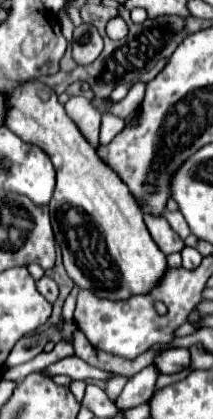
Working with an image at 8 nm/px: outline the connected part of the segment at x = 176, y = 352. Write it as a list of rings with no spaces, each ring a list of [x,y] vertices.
[[[167,349],[161,351],[155,359],[153,365],[161,375],[171,375],[171,373],[179,373],[181,369],[189,367],[189,351],[187,349]]]

